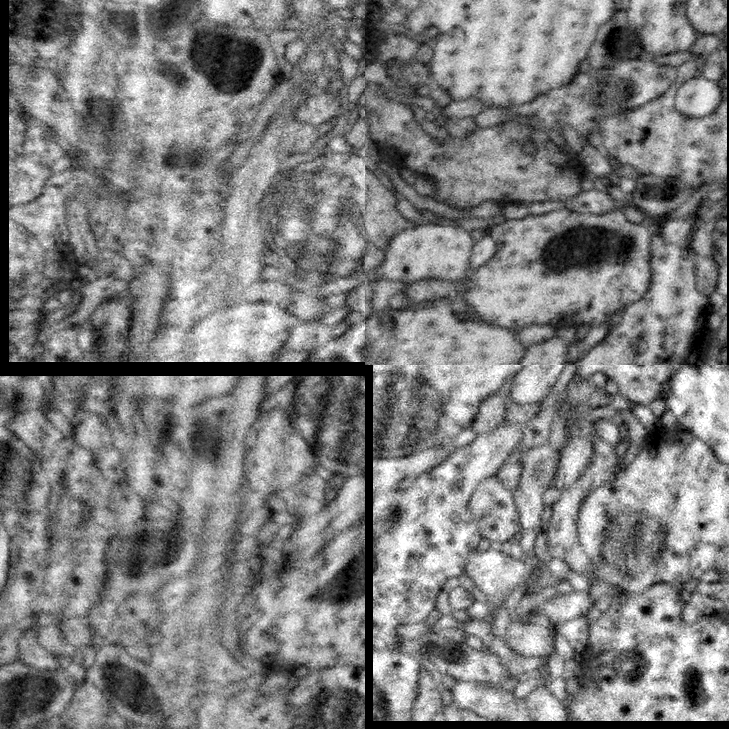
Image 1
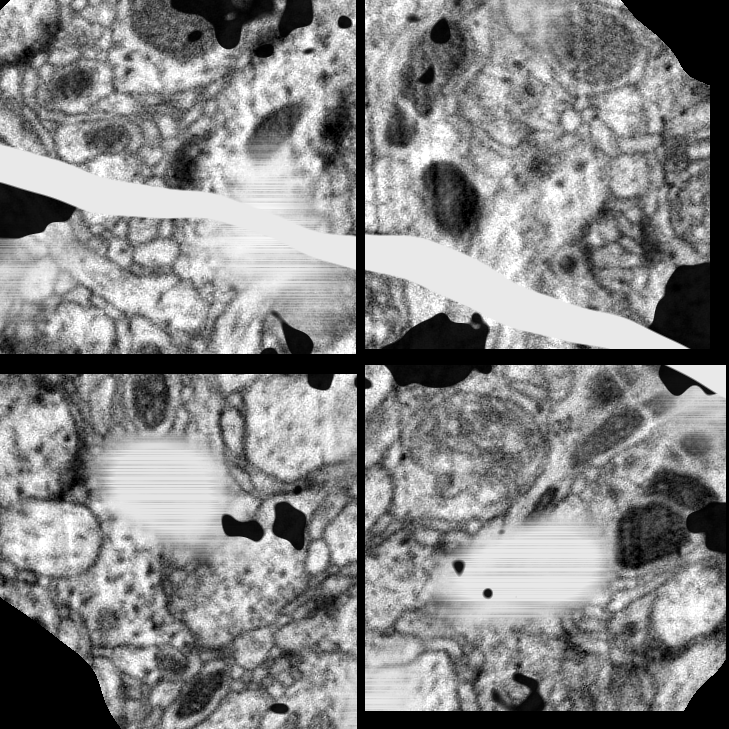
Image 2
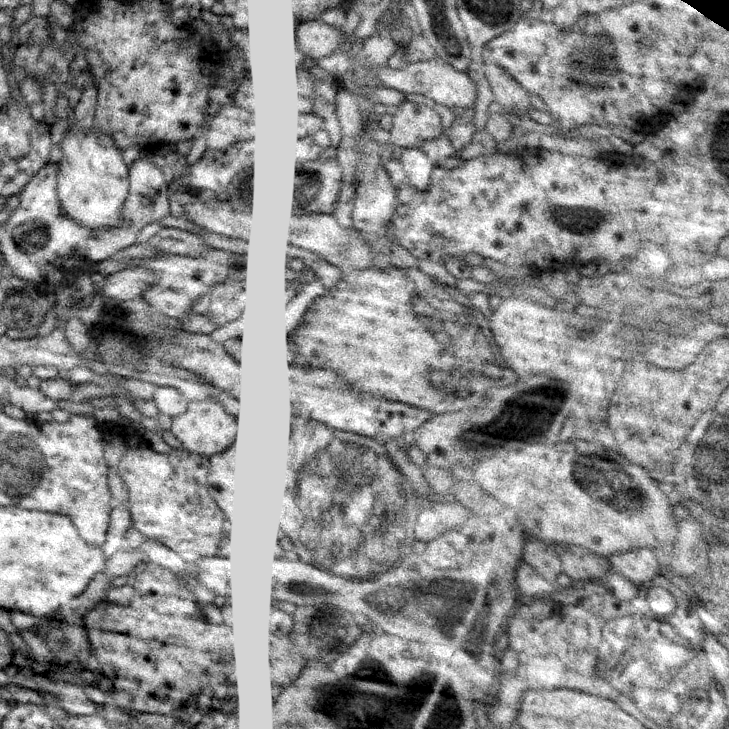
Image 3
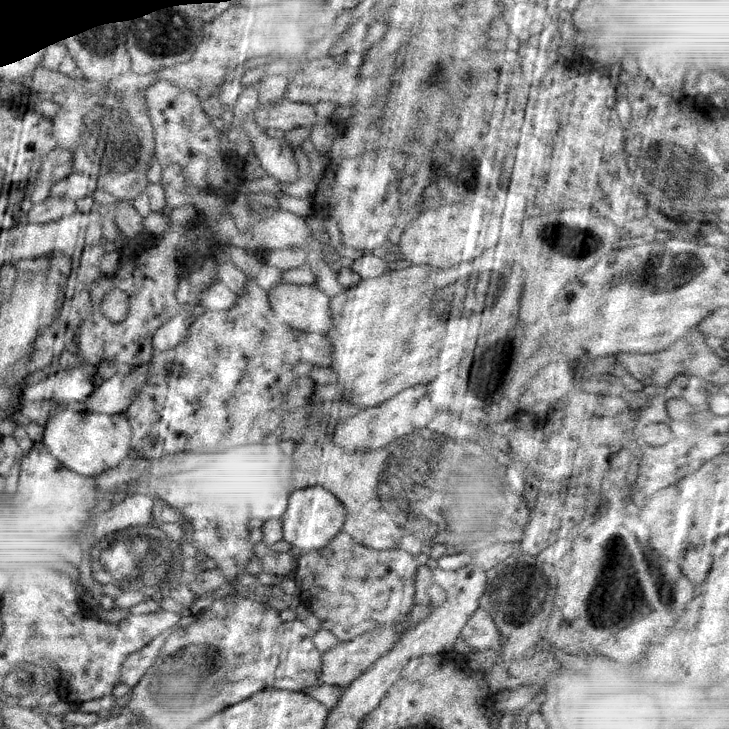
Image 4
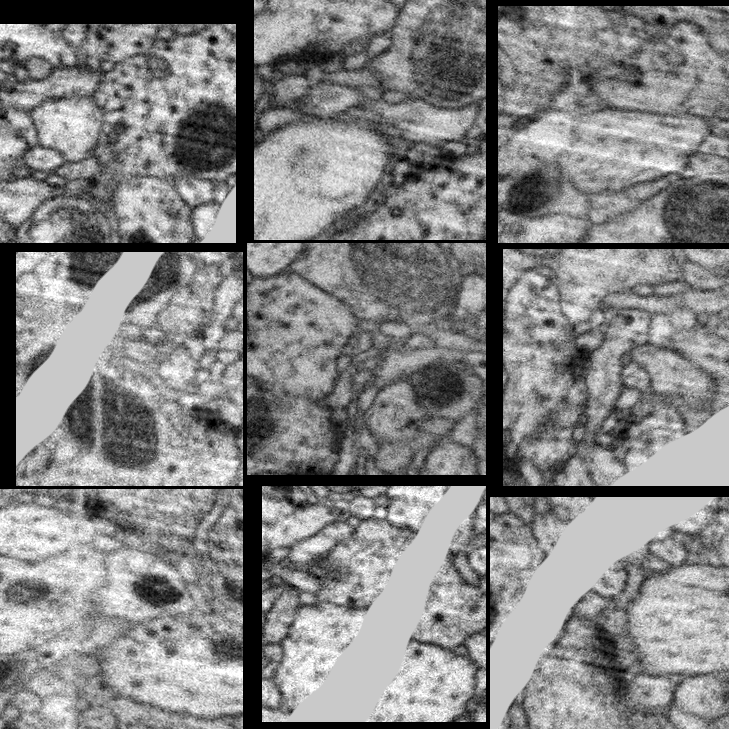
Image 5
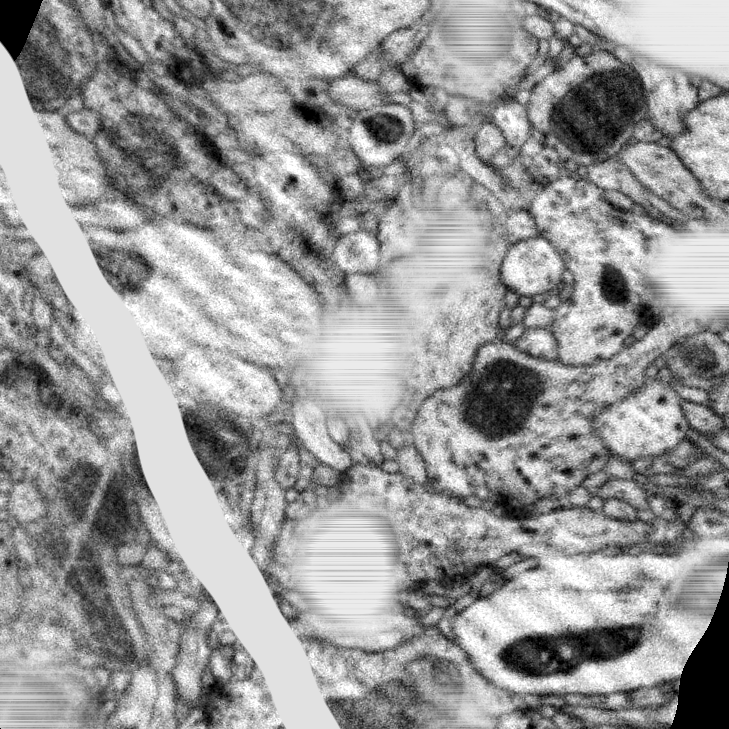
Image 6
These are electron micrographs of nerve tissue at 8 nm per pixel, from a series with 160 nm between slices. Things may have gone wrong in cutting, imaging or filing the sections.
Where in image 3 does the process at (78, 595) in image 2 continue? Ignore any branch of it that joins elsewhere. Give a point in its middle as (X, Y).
(37, 228)

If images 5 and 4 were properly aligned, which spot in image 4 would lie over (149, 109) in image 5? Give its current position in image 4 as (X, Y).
(178, 412)

